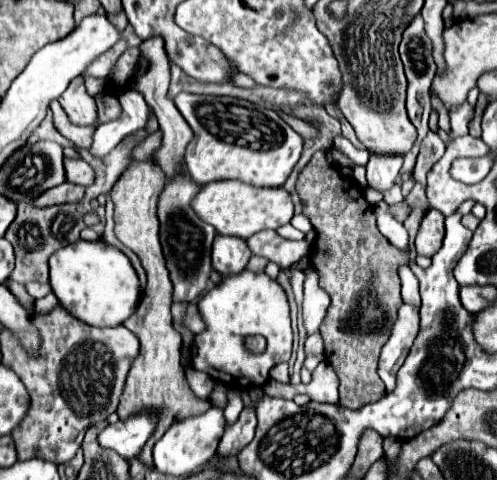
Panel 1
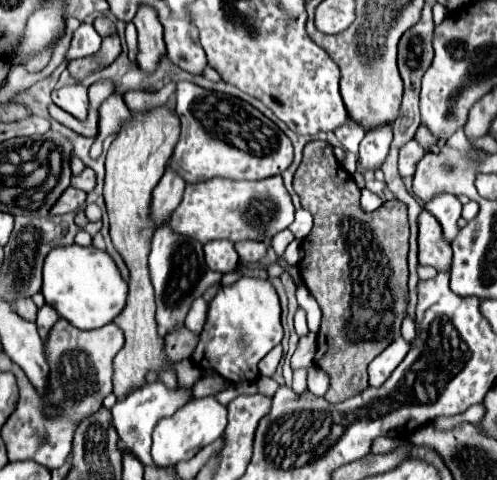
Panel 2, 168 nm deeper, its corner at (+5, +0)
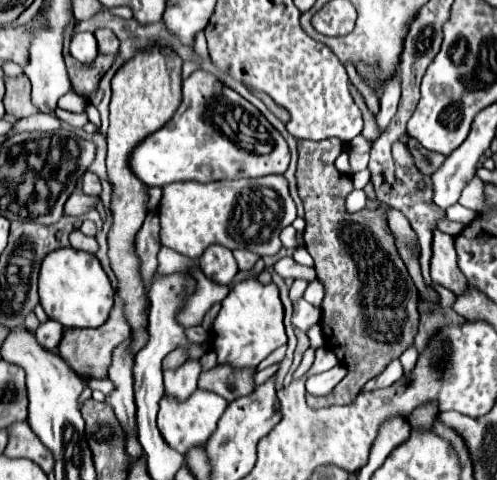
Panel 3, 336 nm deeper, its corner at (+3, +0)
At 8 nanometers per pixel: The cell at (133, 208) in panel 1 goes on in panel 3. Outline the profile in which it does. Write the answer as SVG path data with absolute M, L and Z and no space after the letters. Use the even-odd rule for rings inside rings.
M153 49L149 53L137 53L131 61L127 61L113 77L113 97L109 105L109 131L107 131L107 175L109 183L113 187L111 191L111 213L113 213L113 223L107 235L109 243L109 259L111 259L111 269L117 275L119 281L119 297L123 299L123 315L131 327L131 343L129 343L129 353L135 355L143 345L145 339L149 337L147 329L147 315L149 315L149 299L145 291L145 283L141 279L141 261L137 259L133 239L137 231L141 229L141 223L145 221L147 215L147 201L149 193L145 183L129 171L129 155L133 147L141 139L147 139L153 131L159 131L169 119L173 119L179 103L181 103L181 59L171 51L171 49Z

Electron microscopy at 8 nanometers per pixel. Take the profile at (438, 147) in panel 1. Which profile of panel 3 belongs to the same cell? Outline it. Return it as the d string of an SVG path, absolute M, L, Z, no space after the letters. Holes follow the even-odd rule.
M401 141L393 143L393 159L395 159L395 163L397 163L399 167L405 167L405 169L409 169L409 167L415 165L415 159L413 159L411 151L409 151L407 145L401 143Z

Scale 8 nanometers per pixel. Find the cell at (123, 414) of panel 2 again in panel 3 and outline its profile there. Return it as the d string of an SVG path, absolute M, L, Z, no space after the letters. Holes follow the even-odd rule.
M185 361L181 367L165 371L165 395L177 401L185 401L197 389L199 373L199 361Z

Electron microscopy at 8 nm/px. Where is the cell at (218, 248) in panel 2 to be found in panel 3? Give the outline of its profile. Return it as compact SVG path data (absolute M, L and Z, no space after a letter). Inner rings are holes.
M211 245L205 249L205 253L199 259L201 271L219 285L229 285L235 277L237 261L233 259L233 253L223 245Z

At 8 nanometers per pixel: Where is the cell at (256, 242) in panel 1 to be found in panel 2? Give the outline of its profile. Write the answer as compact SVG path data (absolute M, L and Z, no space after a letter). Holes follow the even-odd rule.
M239 241L235 243L235 251L239 253L241 261L261 261L267 251L267 245L259 241Z

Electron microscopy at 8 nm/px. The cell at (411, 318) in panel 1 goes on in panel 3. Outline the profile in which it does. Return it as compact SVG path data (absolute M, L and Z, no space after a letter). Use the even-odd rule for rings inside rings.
M393 359L393 363L389 363L381 375L377 375L375 379L369 379L369 381L363 385L363 389L365 389L365 391L373 391L373 389L389 387L389 385L393 385L397 379L401 379L401 375L403 375L401 361L399 361L399 359Z

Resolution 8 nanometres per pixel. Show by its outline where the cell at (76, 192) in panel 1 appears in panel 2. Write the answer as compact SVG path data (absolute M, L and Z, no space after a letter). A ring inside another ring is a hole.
M69 187L61 197L59 197L59 203L55 203L55 207L51 209L53 215L65 215L65 213L71 213L71 211L77 211L85 205L85 199L87 199L87 193L83 193L81 189L75 189L75 187Z

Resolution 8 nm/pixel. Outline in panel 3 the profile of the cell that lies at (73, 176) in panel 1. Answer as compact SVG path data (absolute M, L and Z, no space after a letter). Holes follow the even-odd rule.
M87 171L83 175L83 193L87 195L99 195L101 193L101 183L99 183L99 177L91 171Z

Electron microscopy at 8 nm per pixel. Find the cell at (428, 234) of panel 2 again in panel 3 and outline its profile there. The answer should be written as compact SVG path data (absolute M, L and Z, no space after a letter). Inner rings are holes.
M435 229L431 249L433 249L433 257L431 257L433 283L439 283L439 285L451 289L455 295L465 293L467 283L457 267L457 253L453 247L453 237Z

